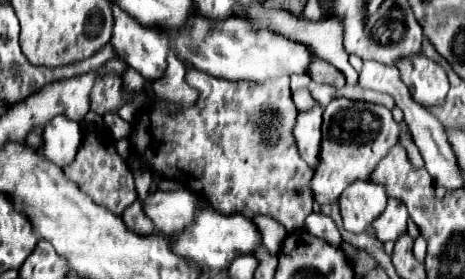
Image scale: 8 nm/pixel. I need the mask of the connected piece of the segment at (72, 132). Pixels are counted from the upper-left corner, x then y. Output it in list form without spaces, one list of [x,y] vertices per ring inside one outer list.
[[[60,114],[58,118],[52,118],[50,124],[46,124],[44,140],[46,140],[44,142],[46,158],[62,168],[74,160],[74,154],[82,140],[80,122],[62,118]]]

